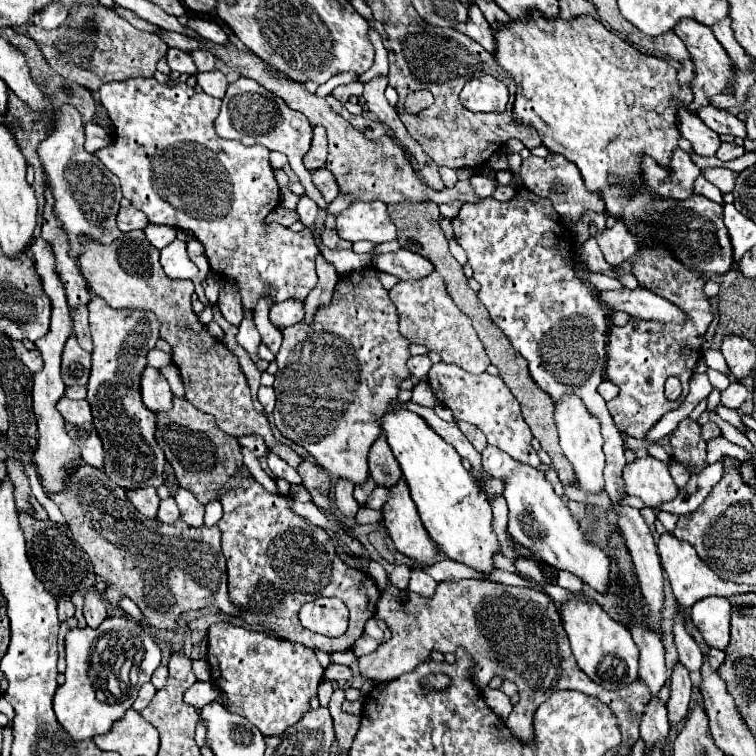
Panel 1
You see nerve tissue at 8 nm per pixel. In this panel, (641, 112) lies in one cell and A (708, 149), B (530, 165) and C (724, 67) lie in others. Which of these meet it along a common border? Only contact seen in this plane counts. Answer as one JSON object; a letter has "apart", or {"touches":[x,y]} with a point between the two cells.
{"A":{"touches":[675,117]},"B":{"touches":[581,176]},"C":{"touches":[692,94]}}

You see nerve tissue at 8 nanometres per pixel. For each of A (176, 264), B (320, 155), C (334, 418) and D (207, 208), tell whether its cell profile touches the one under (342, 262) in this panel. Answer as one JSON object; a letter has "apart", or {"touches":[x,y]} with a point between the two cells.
{"A":"apart","B":"apart","C":{"touches":[356,271]},"D":{"touches":[318,247]}}

